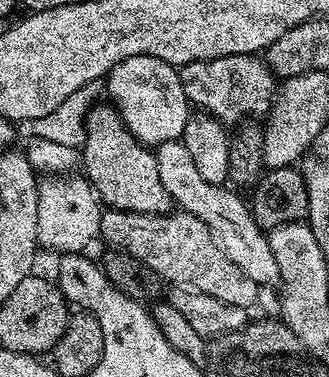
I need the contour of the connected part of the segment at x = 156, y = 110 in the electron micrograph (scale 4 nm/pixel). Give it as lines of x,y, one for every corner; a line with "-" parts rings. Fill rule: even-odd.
137,56
136,58
124,58
105,77
104,85
110,91
109,99
112,101
123,122
128,126
130,133
137,138
139,144
157,146
164,142
181,140
184,134
184,126
192,118
192,105
184,94
184,86
180,86
178,68
173,64
164,62
160,58
151,56

